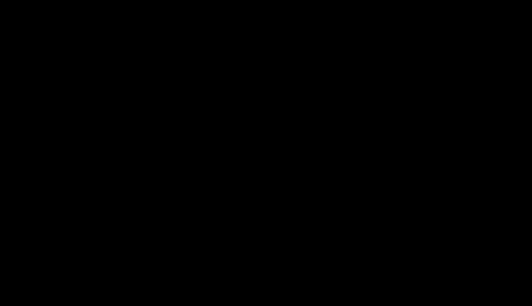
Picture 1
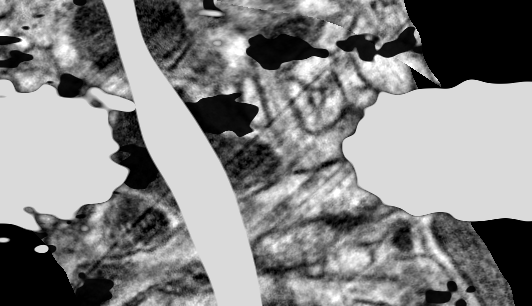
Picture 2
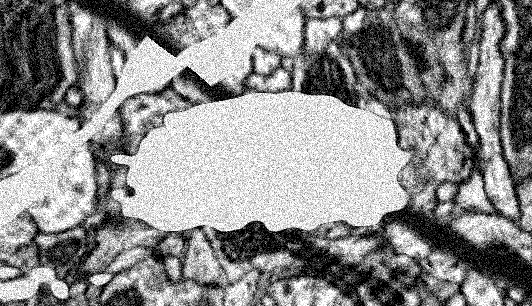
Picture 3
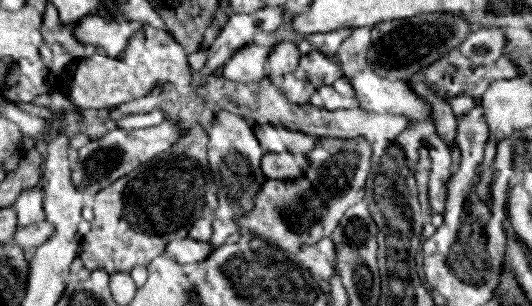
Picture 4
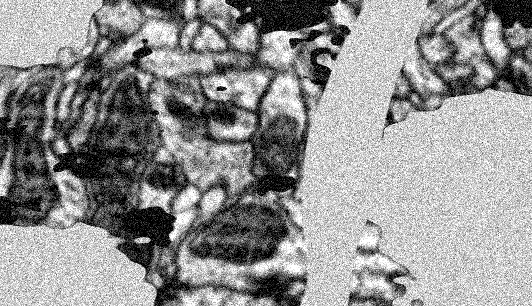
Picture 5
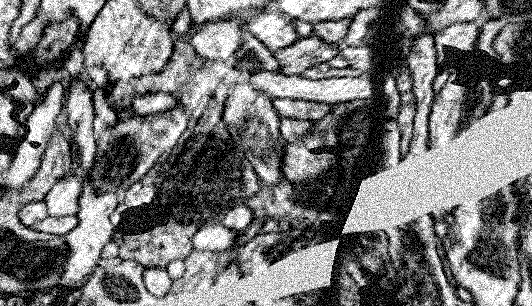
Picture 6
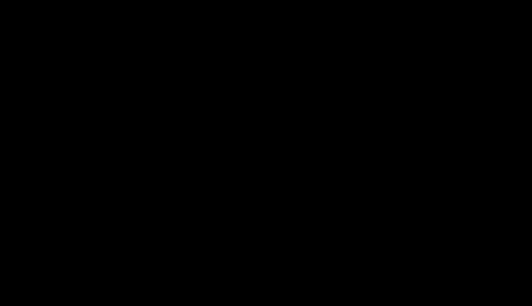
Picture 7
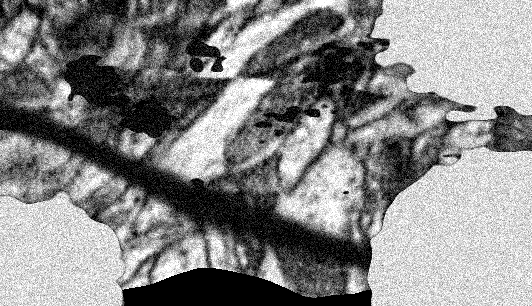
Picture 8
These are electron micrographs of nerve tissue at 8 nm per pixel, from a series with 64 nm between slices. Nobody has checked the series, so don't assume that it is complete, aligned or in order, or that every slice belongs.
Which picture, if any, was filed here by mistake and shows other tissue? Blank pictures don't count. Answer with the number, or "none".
8

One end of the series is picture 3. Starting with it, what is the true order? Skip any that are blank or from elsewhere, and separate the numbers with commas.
3, 2, 6, 4, 5

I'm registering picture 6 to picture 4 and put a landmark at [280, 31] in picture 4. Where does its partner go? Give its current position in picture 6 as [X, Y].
[272, 9]

